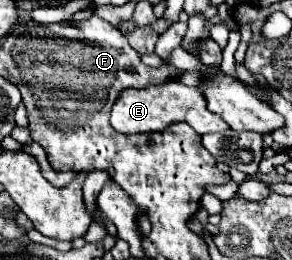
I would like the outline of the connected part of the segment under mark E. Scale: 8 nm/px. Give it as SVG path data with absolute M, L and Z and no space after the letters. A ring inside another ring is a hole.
M175 81L171 85L159 85L159 87L153 85L151 89L127 89L119 95L119 99L117 99L117 103L113 105L113 111L111 111L111 125L119 133L125 133L125 135L131 135L131 133L161 133L169 125L179 123L179 121L193 127L193 131L199 133L199 135L229 129L229 125L221 117L215 117L215 113L211 113L207 109L207 101L205 101L205 97L199 89L187 87L187 85L175 83Z

